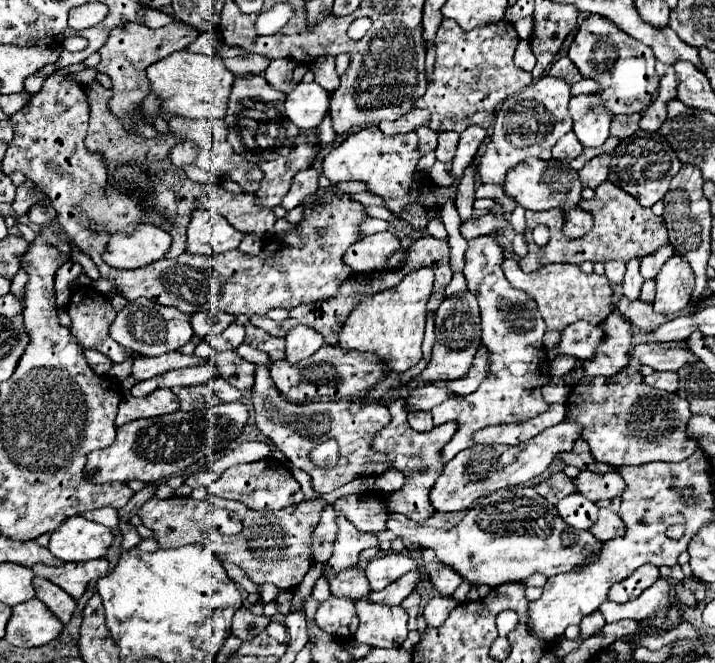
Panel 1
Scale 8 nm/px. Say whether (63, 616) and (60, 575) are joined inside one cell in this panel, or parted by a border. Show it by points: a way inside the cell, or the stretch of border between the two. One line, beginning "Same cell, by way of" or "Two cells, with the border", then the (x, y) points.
Two cells, with the border (35, 576), (51, 580), (56, 586), (59, 586), (64, 592), (72, 596), (74, 600), (77, 600)

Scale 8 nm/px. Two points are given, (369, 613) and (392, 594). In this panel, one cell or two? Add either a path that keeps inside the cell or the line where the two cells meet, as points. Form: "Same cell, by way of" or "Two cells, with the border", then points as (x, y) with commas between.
Two cells, with the border (367, 596), (370, 599), (371, 603), (380, 603), (382, 606), (400, 605)

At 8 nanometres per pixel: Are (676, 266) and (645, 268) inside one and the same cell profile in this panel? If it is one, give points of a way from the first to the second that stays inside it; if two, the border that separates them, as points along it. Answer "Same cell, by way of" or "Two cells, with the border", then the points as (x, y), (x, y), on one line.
Two cells, with the border (655, 280), (656, 276), (660, 273), (662, 266), (664, 266), (664, 264), (675, 253)

